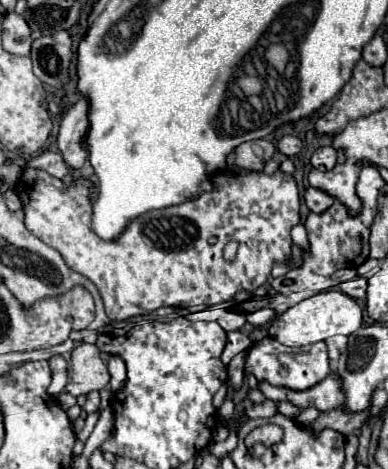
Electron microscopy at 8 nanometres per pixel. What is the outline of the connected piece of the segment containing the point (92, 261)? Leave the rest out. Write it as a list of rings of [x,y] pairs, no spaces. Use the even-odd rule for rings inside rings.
[[[25,169],[25,173],[21,175],[19,183],[17,183],[17,195],[21,197],[23,201],[23,209],[25,209],[25,225],[31,233],[35,233],[41,241],[45,241],[47,245],[51,245],[53,249],[57,249],[65,263],[85,275],[87,279],[91,279],[95,283],[95,287],[99,289],[101,293],[101,299],[105,303],[105,311],[107,311],[107,317],[109,319],[128,319],[143,315],[145,313],[151,313],[159,307],[189,307],[189,305],[215,305],[215,303],[223,303],[223,301],[229,301],[231,297],[237,295],[237,291],[247,291],[247,293],[253,293],[257,291],[265,281],[267,277],[271,275],[271,265],[277,263],[277,261],[287,261],[291,257],[291,237],[289,237],[289,231],[291,227],[295,227],[299,221],[299,189],[297,189],[297,183],[293,179],[293,175],[285,173],[285,179],[283,179],[283,171],[277,171],[273,175],[267,175],[267,173],[247,173],[247,175],[233,175],[233,173],[217,173],[213,175],[213,185],[215,189],[209,191],[209,193],[201,193],[197,199],[191,199],[191,201],[185,201],[181,205],[175,205],[175,207],[167,207],[167,209],[159,209],[159,211],[149,211],[141,217],[137,217],[125,231],[119,239],[115,241],[103,241],[99,239],[93,229],[91,229],[91,187],[89,187],[89,181],[85,179],[77,179],[69,189],[63,189],[63,183],[61,179],[55,179],[51,177],[49,173],[45,171],[39,171],[39,169]],[[229,241],[237,241],[239,243],[239,249],[237,249],[237,257],[233,261],[225,261],[223,259],[223,247],[229,243]]]

